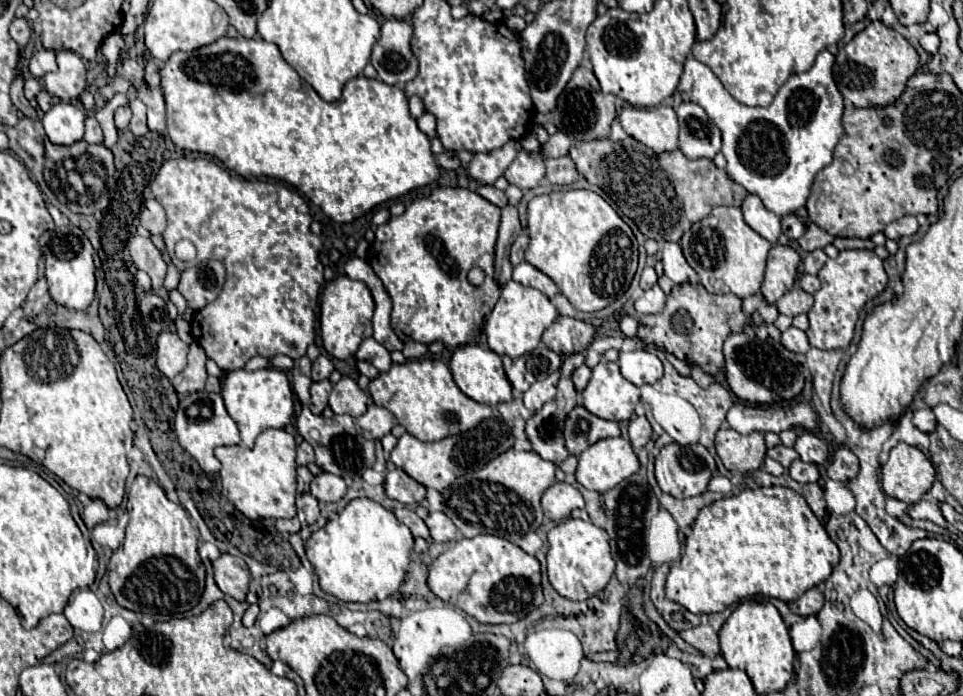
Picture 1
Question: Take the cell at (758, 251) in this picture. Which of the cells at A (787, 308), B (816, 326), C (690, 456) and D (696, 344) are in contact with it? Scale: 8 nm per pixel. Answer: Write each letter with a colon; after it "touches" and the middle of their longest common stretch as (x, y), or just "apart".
A: apart
B: apart
C: apart
D: touches (720, 294)

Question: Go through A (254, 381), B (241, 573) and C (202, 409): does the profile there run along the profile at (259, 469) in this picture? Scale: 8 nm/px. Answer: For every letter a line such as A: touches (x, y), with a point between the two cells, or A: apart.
A: touches (259, 434)
B: apart
C: touches (217, 458)

